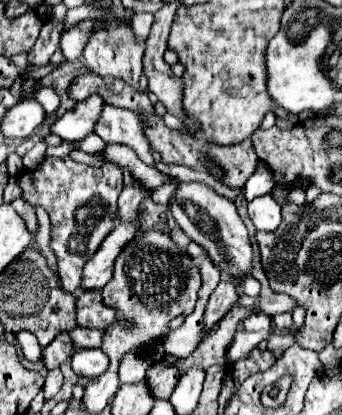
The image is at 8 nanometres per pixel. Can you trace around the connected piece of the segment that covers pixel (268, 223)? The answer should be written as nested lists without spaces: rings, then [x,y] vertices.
[[[270,194],[252,200],[248,204],[248,216],[252,218],[256,230],[264,230],[264,232],[274,232],[282,222],[280,204]]]

